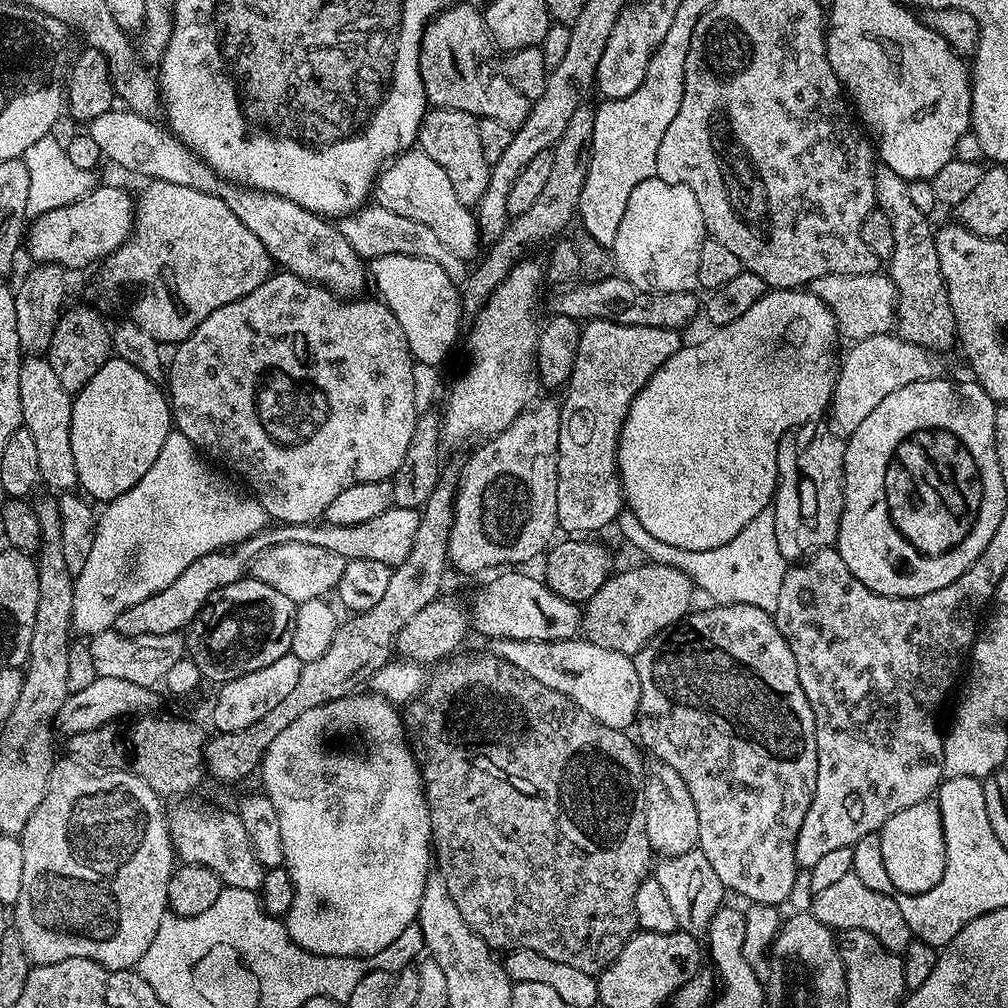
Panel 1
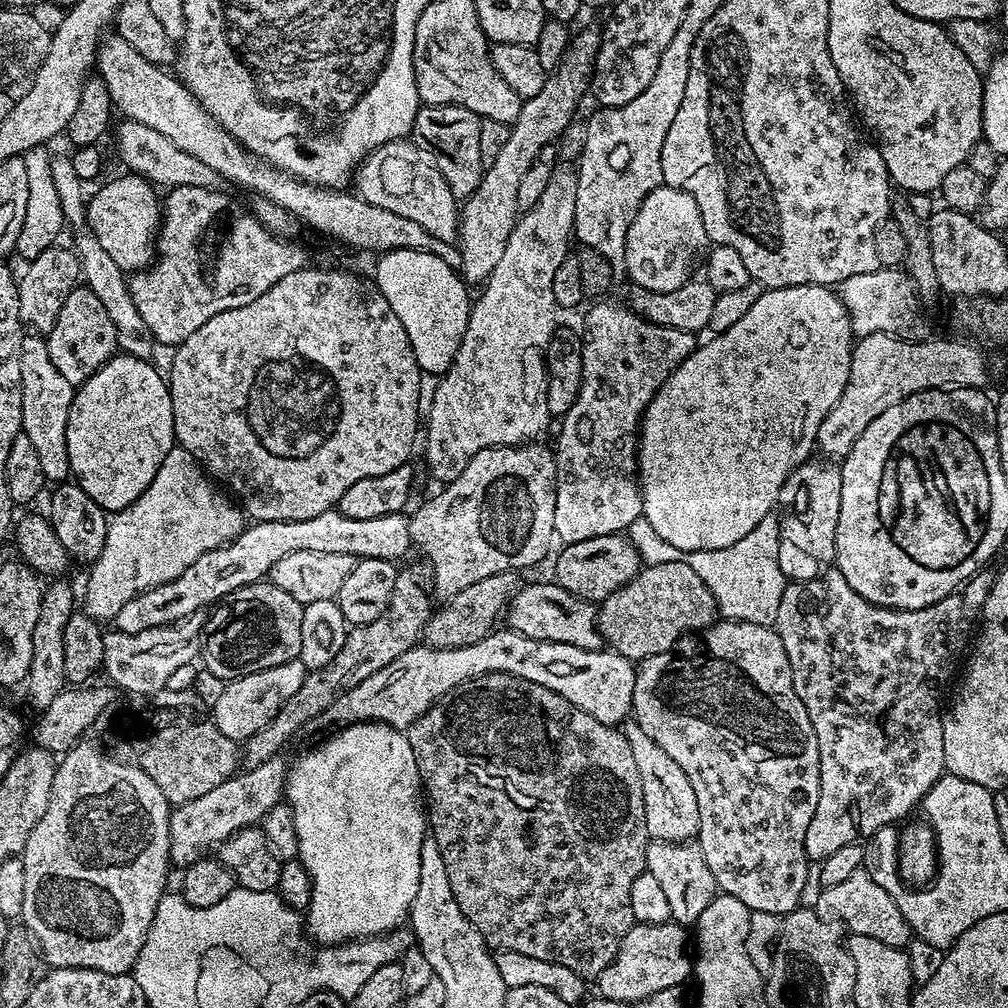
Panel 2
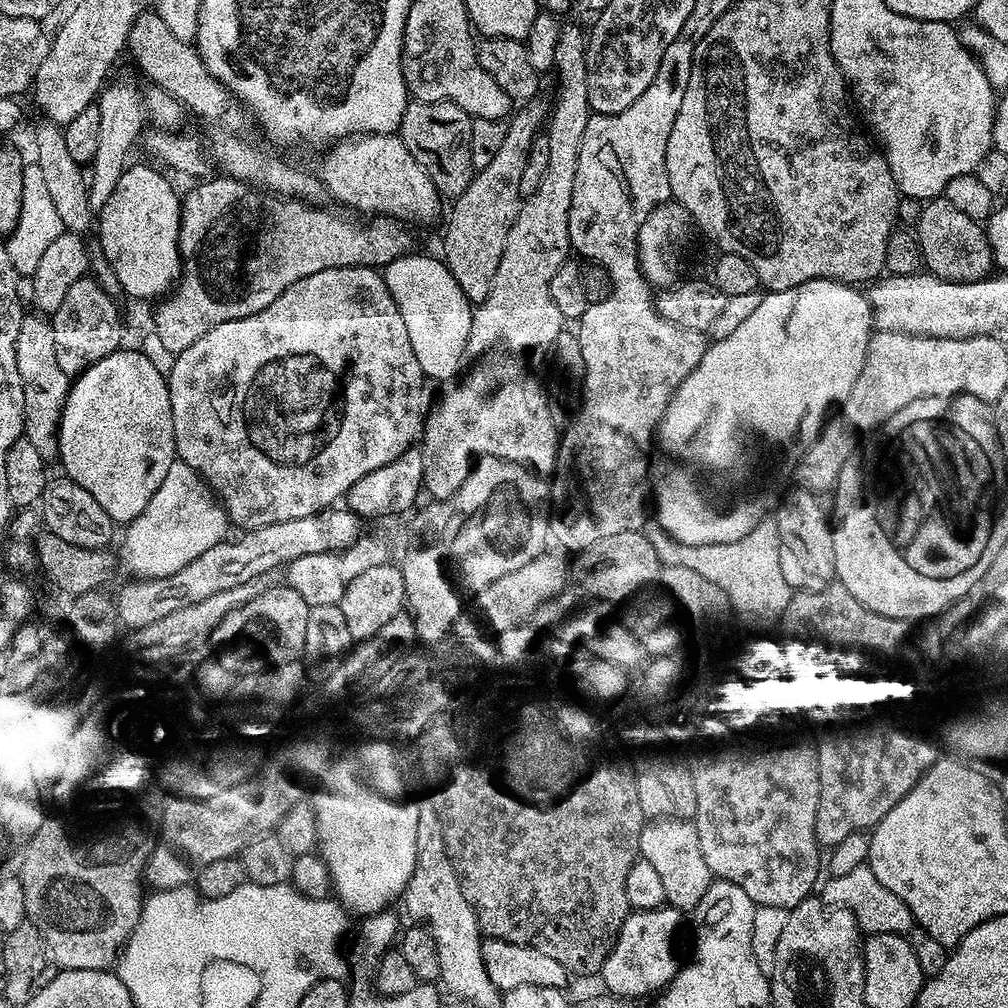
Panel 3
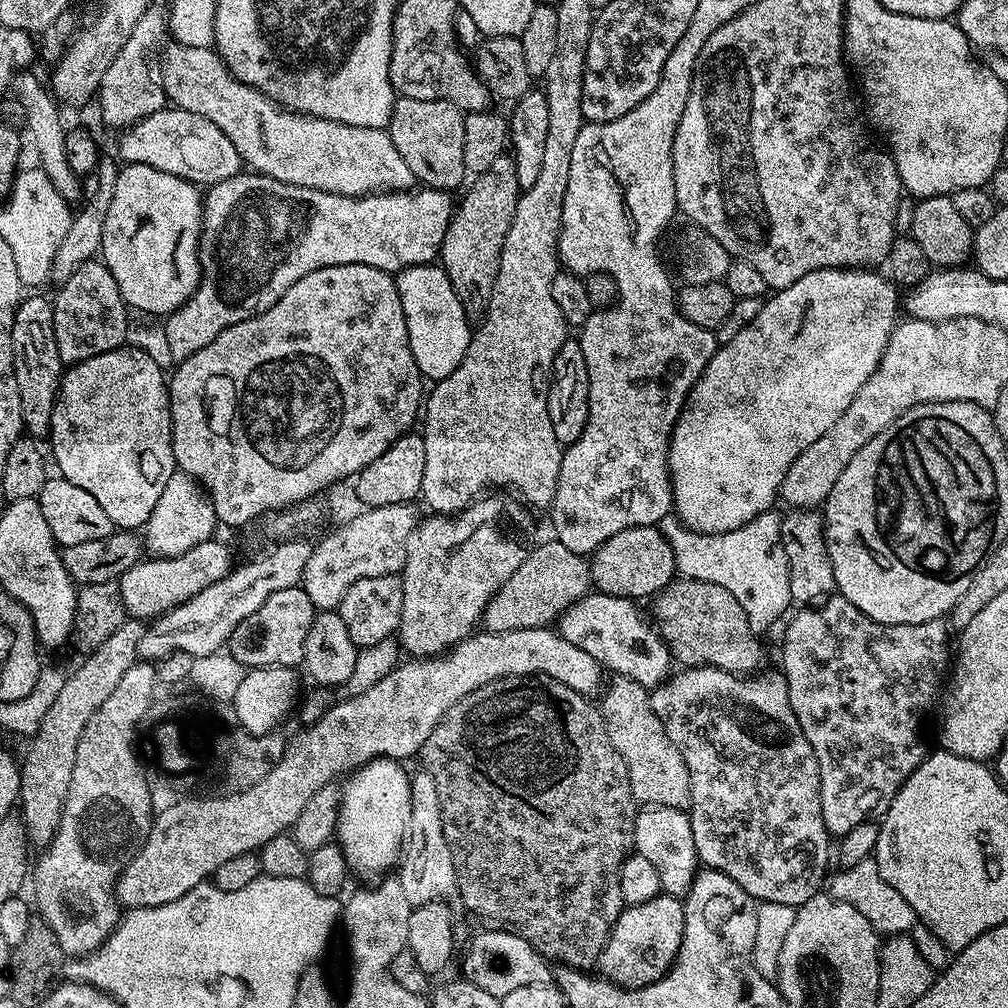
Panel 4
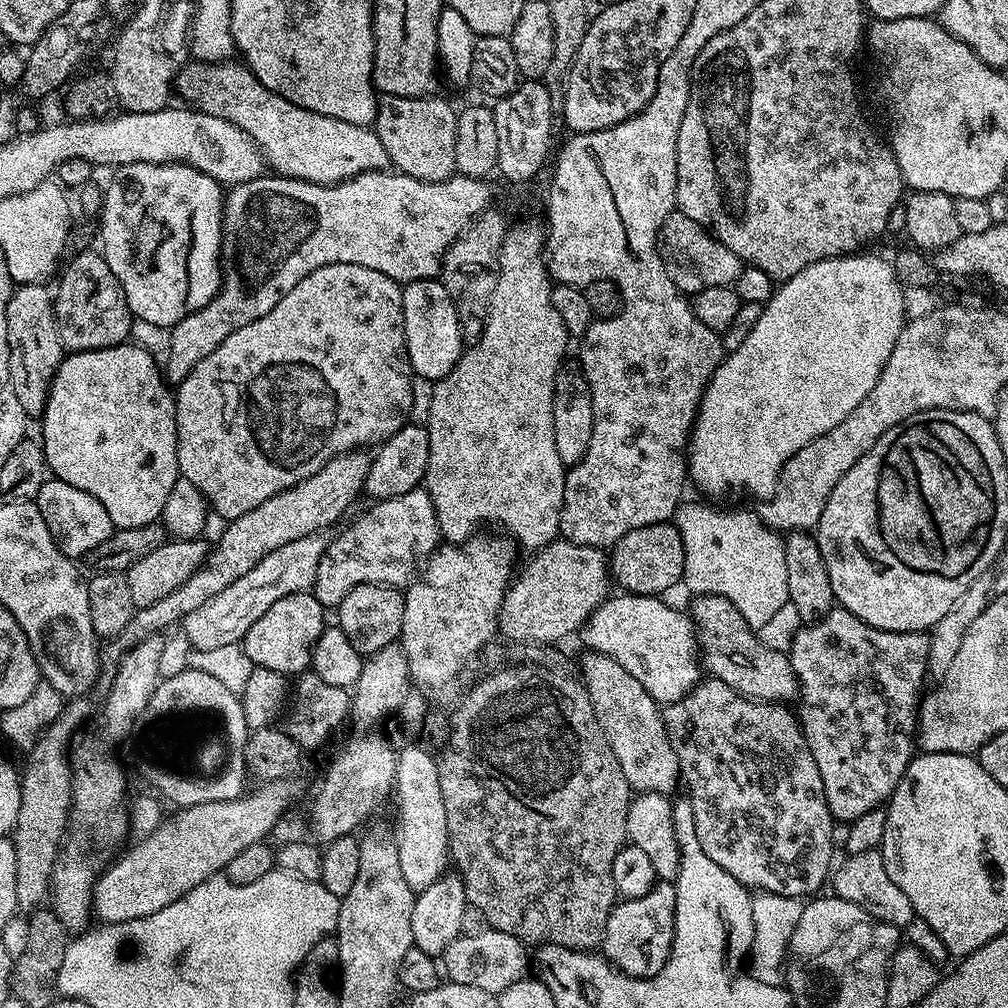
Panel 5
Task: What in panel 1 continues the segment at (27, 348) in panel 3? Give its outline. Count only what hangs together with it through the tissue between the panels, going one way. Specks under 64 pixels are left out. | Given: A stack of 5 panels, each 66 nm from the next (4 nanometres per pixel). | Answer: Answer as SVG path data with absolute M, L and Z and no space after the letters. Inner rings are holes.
M28 356L20 366L20 397L22 398L22 414L24 415L22 424L30 430L34 437L34 442L38 449L38 466L43 483L49 484L52 488L64 488L60 490L72 490L79 485L78 466L75 465L74 450L71 446L71 426L72 426L72 401L73 397L58 382L54 370L50 366L47 358L40 356Z

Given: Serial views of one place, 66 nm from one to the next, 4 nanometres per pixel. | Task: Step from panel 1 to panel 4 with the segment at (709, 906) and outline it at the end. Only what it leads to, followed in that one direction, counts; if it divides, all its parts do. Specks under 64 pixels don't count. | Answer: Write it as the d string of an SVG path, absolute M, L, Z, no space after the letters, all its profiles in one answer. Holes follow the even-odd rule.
M645 807L637 811L634 822L634 852L635 855L647 858L658 870L658 882L667 895L688 895L698 871L694 836L691 834L691 818L683 808Z

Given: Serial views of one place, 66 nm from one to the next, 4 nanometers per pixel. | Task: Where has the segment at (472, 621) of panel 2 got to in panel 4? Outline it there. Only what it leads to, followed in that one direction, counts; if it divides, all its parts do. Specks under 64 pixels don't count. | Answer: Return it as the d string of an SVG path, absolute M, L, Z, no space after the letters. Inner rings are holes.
M549 540L549 544L537 543L529 551L526 562L522 562L490 598L482 617L487 631L530 630L555 625L569 606L588 595L593 587L589 561L574 550L566 550L559 540Z

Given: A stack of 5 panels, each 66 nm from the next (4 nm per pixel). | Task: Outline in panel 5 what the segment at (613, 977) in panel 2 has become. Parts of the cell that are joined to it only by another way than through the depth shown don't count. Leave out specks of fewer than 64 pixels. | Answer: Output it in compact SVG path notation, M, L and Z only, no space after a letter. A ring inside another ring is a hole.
M658 882L650 894L642 894L642 898L620 900L606 922L602 941L604 959L618 971L640 980L649 980L658 974L662 966L666 966L674 942L675 905L676 886L672 882Z

